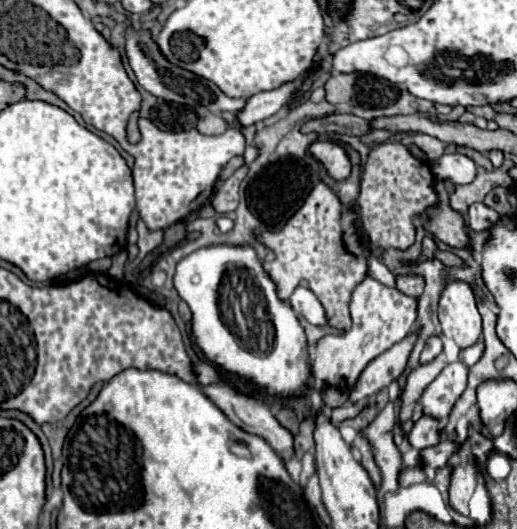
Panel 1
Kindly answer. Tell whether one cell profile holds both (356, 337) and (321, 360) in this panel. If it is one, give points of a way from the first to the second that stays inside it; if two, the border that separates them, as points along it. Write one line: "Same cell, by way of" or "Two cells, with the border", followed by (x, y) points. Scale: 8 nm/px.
Same cell, by way of (328, 364)

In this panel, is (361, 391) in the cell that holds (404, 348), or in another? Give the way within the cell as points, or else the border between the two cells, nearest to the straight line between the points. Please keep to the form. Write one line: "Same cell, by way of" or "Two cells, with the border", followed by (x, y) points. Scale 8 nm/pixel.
Same cell, by way of (391, 358), (379, 381)

